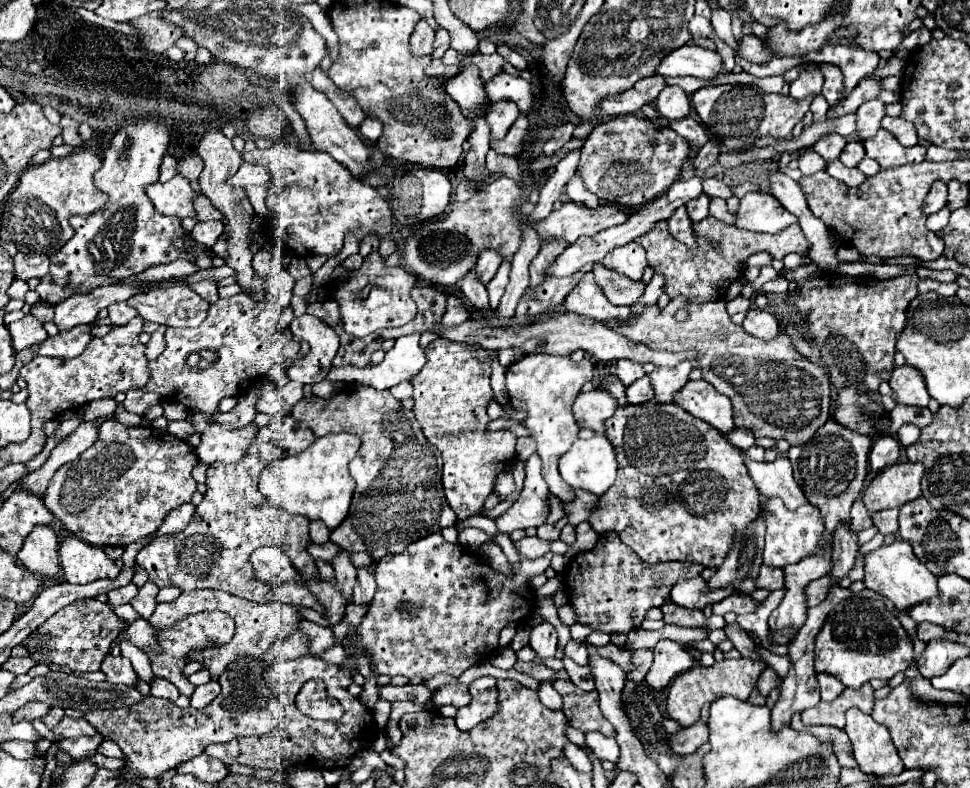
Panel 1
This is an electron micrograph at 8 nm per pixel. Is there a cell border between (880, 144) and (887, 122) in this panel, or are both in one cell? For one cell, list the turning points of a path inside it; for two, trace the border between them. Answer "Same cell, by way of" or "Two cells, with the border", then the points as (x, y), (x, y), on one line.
Two cells, with the border (881, 127), (884, 130), (891, 132), (891, 135), (894, 135), (895, 139), (898, 139), (898, 142), (902, 144), (902, 146), (910, 147), (918, 144)

